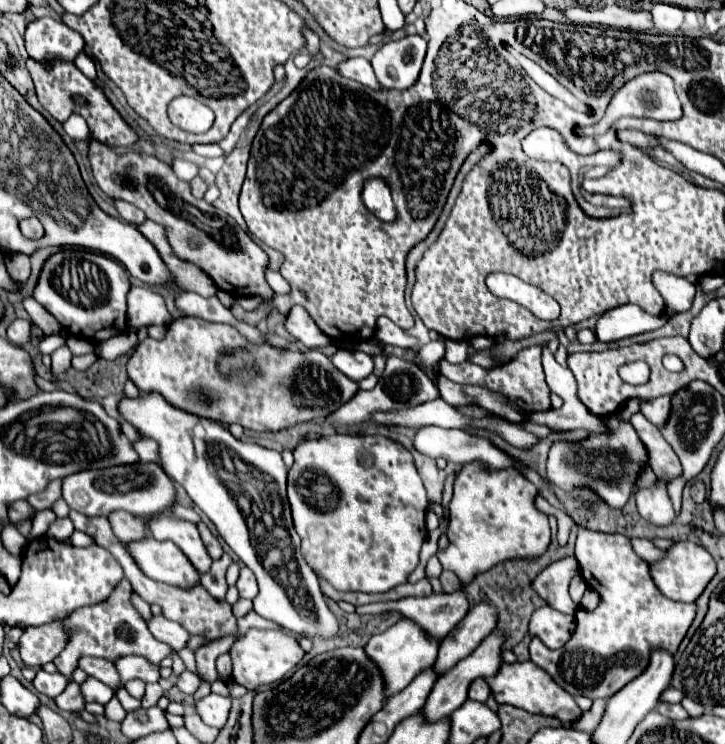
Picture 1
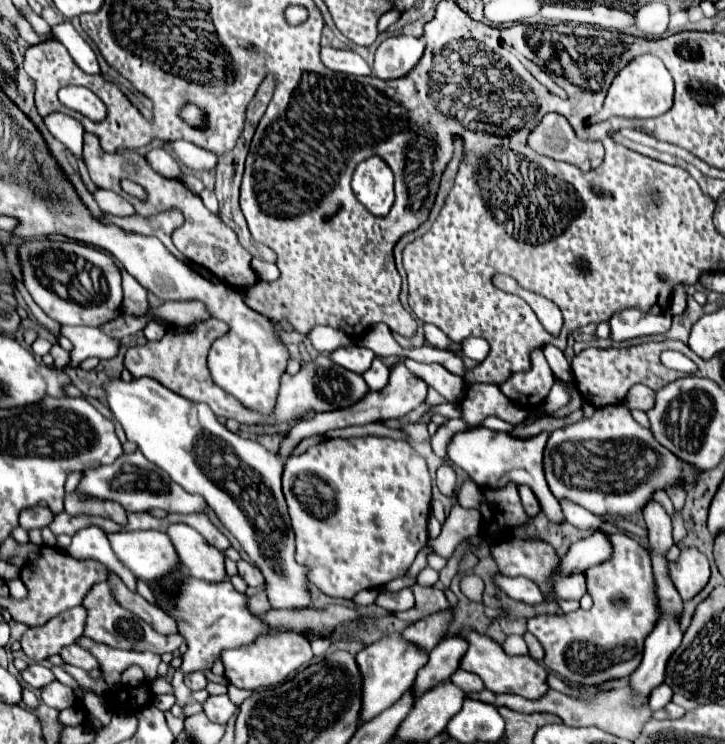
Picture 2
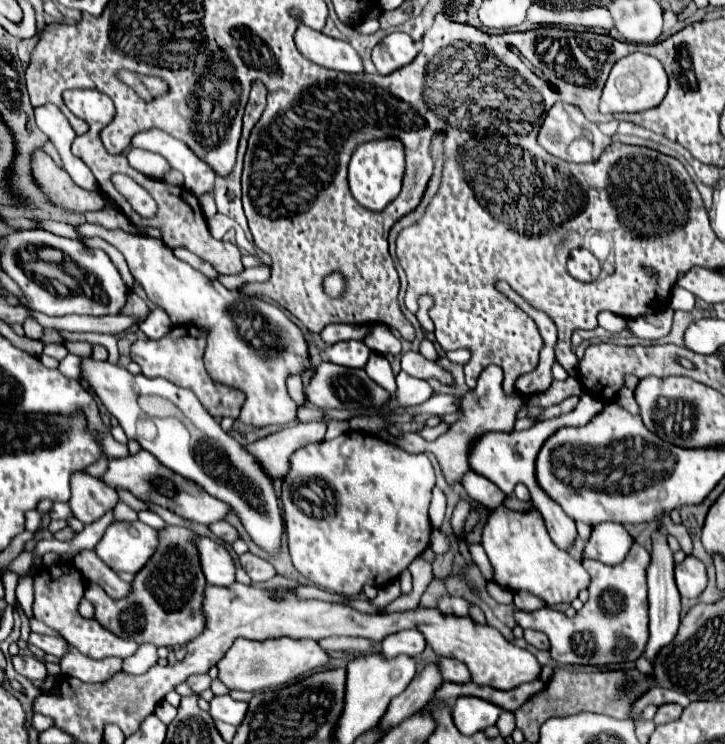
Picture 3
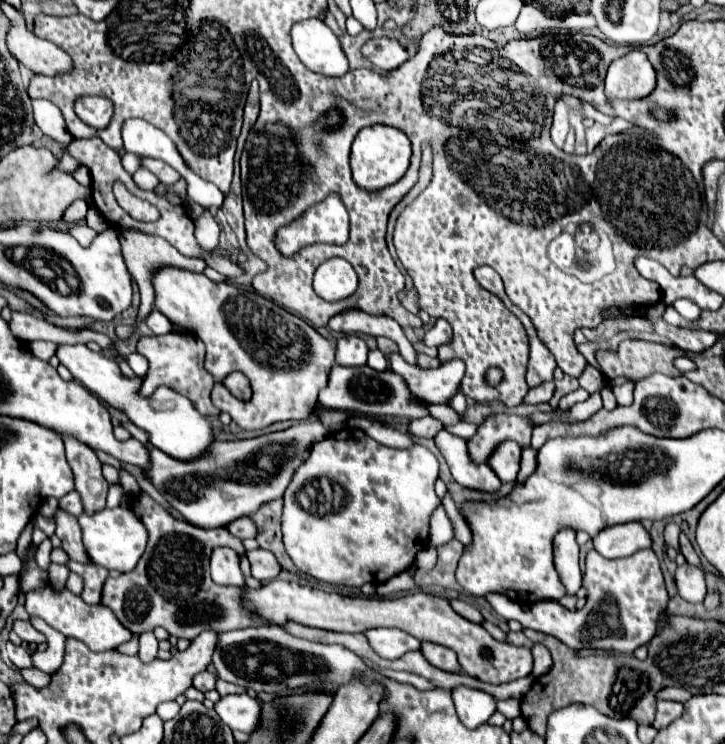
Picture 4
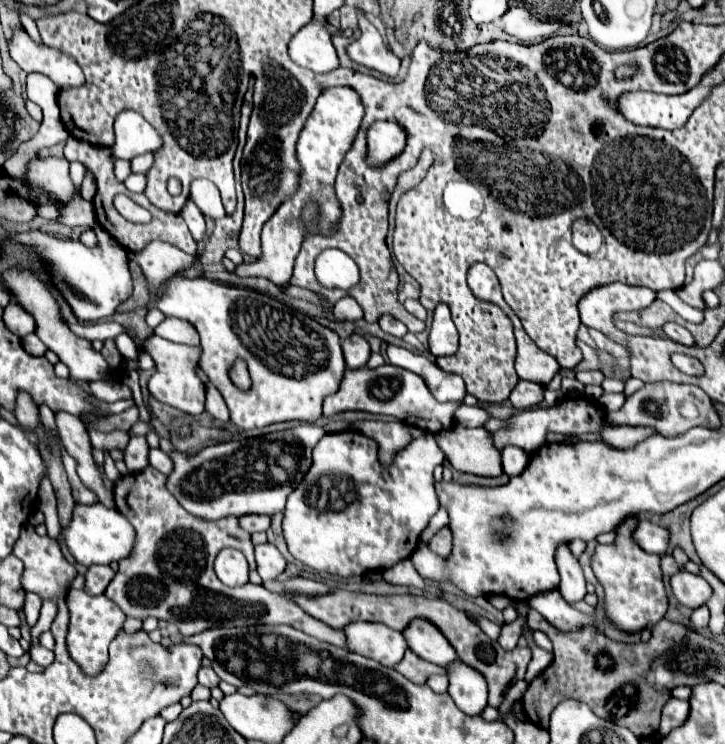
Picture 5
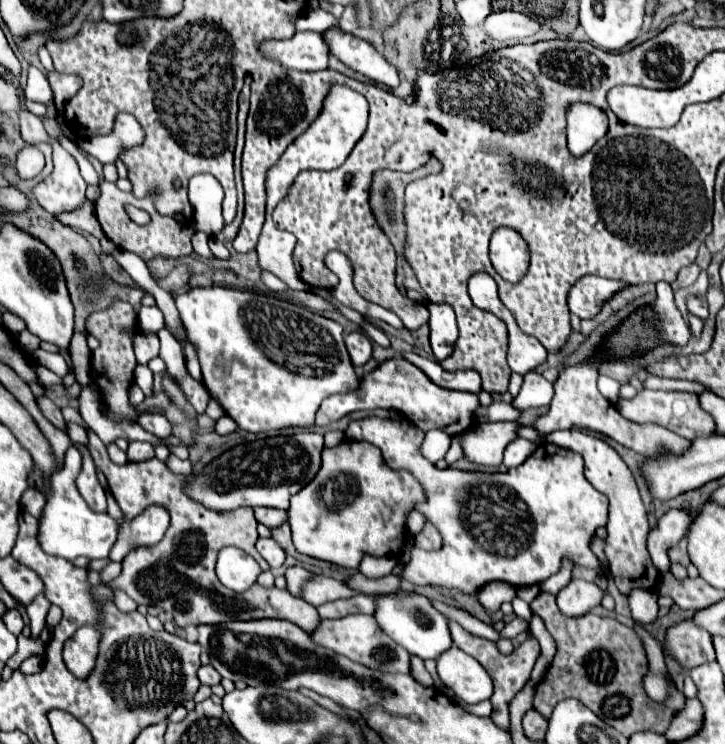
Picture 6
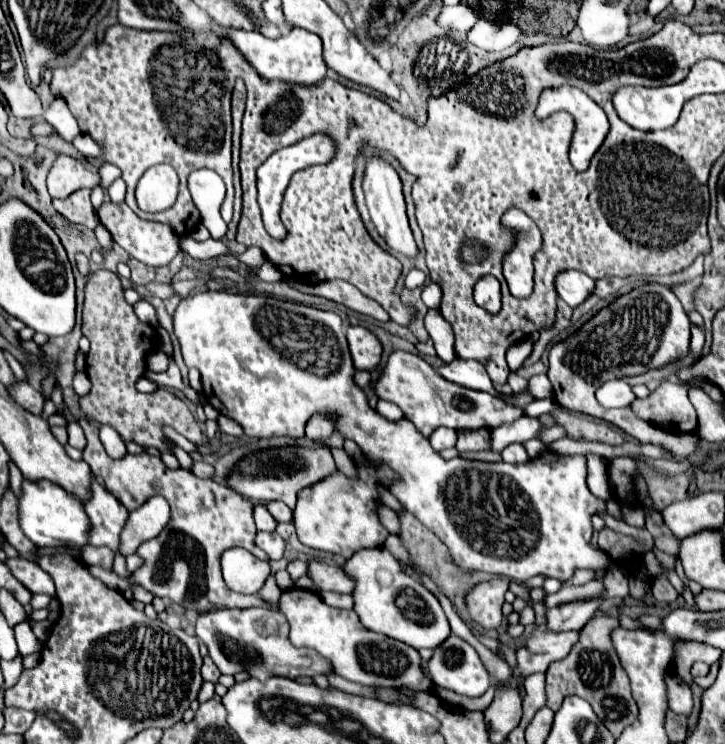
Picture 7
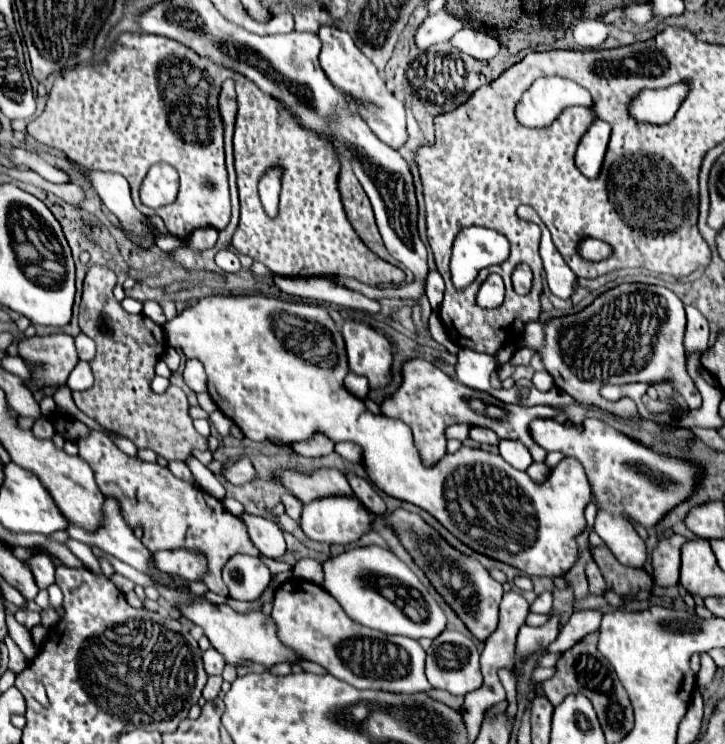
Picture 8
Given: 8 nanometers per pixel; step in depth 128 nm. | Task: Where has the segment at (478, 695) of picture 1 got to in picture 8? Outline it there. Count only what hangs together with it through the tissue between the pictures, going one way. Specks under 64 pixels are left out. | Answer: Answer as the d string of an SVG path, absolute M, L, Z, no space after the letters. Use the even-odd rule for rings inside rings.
M360 546L360 548L350 548L334 558L328 558L322 562L322 572L324 572L324 580L322 580L322 588L328 590L338 604L344 608L344 612L374 630L380 630L384 634L400 634L400 636L408 636L414 640L420 638L436 638L444 628L446 628L446 616L442 612L442 608L436 604L436 600L426 592L424 584L414 576L414 572L400 562L390 550L380 548L380 546ZM368 576L388 576L388 578L398 578L400 582L406 582L408 586L416 586L418 590L422 590L422 598L428 604L428 618L422 622L412 622L396 604L388 602L382 594L378 594L376 590L366 586L366 578Z

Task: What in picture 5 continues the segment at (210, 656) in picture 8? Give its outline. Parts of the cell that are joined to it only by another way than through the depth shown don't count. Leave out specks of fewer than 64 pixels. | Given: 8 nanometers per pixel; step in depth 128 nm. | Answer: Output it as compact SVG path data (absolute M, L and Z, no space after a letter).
M200 668L200 672L198 672L198 682L202 684L202 686L208 686L208 688L214 688L214 686L218 686L218 682L220 682L220 678L216 676L216 672L212 670L212 668Z

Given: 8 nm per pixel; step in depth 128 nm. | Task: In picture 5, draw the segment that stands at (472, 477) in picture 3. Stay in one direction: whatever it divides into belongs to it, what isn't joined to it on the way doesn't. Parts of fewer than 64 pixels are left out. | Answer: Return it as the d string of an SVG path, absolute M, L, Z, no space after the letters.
M456 426L436 434L436 440L456 470L478 476L502 474L502 456L490 430Z

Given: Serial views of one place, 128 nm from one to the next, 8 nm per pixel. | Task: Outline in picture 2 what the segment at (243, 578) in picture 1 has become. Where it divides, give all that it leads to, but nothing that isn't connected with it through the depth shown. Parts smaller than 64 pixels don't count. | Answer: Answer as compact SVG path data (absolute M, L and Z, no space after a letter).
M238 560L238 572L240 572L240 576L244 576L248 586L262 586L264 584L264 576L262 576L260 568L256 568L252 562Z

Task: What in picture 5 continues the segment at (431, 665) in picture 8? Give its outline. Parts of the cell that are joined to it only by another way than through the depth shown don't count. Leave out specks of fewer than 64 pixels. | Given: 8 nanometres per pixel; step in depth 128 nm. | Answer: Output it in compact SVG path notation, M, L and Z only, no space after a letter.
M454 660L452 664L448 664L446 676L450 680L448 694L452 696L456 706L470 716L480 714L488 698L486 678L480 672L476 672L476 668L464 664L462 660Z

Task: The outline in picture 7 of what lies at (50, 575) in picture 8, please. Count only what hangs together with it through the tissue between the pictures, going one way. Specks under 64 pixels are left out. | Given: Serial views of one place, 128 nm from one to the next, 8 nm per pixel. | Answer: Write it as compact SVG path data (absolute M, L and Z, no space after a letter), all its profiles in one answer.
M8 558L8 566L12 568L12 574L34 594L42 592L48 596L54 596L54 584L52 576L44 572L36 562L30 562L26 558Z

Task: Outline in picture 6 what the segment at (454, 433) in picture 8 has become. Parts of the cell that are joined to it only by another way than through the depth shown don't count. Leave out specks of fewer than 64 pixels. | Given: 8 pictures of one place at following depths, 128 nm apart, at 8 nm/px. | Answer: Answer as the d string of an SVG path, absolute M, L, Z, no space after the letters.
M432 430L432 432L426 432L420 452L422 452L422 456L426 456L430 462L436 464L440 458L446 456L448 448L450 448L450 436L446 432Z

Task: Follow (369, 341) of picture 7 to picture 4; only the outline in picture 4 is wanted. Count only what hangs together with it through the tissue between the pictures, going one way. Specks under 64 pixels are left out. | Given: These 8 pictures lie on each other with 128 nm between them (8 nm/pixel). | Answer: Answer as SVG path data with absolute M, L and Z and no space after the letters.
M348 334L348 336L338 338L336 364L340 364L340 366L364 366L366 358L368 358L368 346L360 336Z

